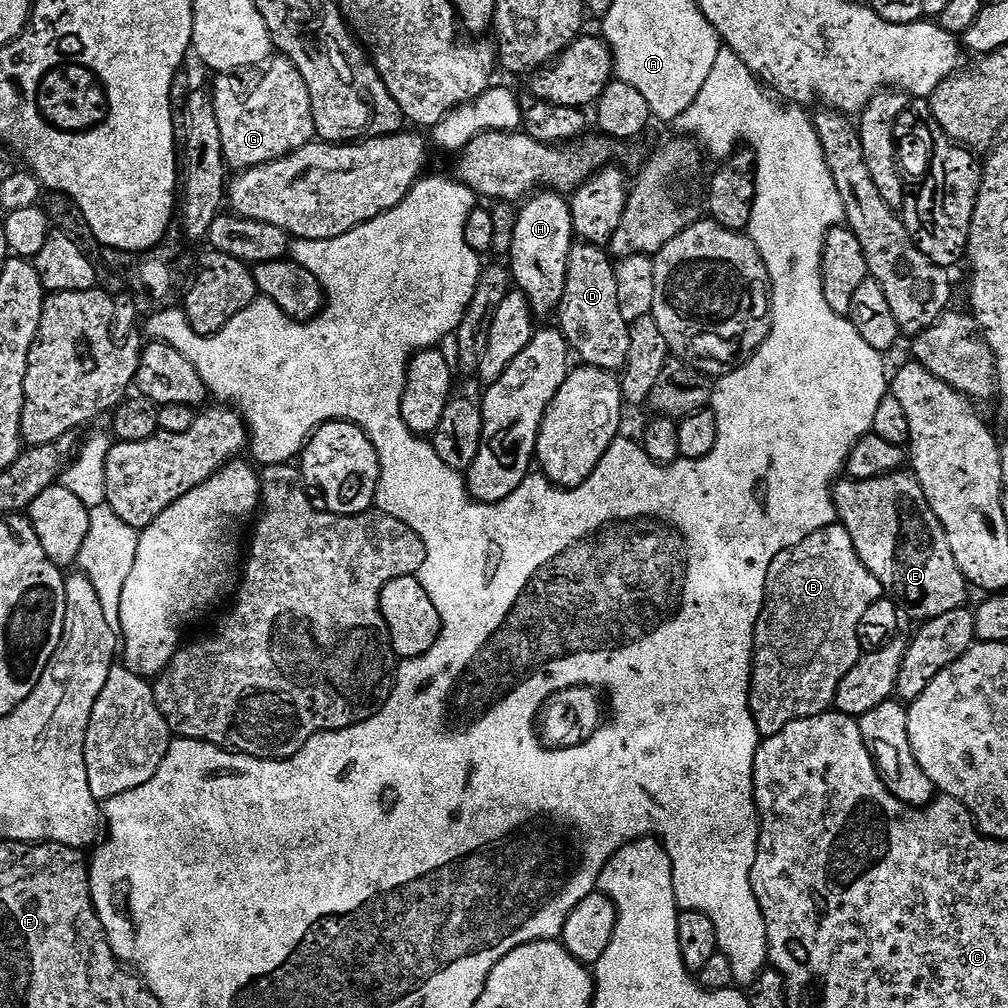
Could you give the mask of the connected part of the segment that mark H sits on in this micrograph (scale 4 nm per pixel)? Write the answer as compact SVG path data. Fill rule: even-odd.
M540 190L519 205L510 253L510 275L537 317L548 316L551 312L553 315L560 307L573 243L571 206L561 193Z

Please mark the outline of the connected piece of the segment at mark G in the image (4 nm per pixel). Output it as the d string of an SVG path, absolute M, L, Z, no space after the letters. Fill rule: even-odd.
M283 58L273 59L264 70L264 77L241 100L236 100L233 104L220 102L216 105L218 130L222 130L222 154L224 163L229 169L257 168L263 164L281 160L291 152L298 151L302 146L313 143L316 136L310 90L306 90L306 82L302 82L302 74L298 74L296 67Z

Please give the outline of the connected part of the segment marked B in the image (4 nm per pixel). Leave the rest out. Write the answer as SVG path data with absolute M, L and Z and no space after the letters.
M839 522L810 534L810 538L802 538L802 542L798 542L798 546L790 546L790 550L782 550L782 554L778 554L778 558L774 558L774 562L770 562L770 570L766 574L766 586L764 587L764 609L760 612L754 634L752 685L748 695L748 705L761 737L778 734L795 720L820 716L835 705L838 686L842 682L842 678L846 678L846 674L850 674L850 670L854 670L854 666L862 655L860 635L858 634L862 614L866 614L866 610L870 610L870 606L874 606L874 602L881 600L884 595L883 586L878 582L878 578L874 578L874 574L870 574L870 570L866 570L862 558L858 558L858 554L854 550L854 542L850 542L850 534L846 534L843 524Z

